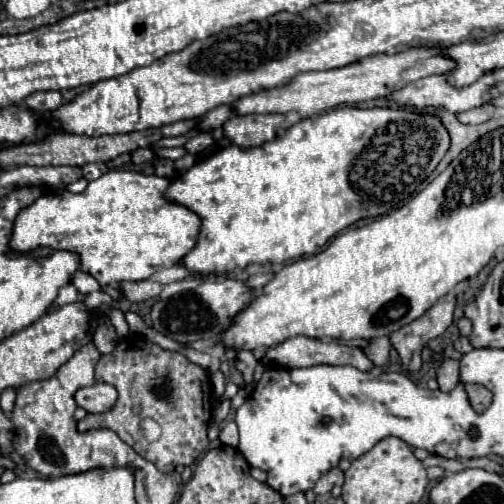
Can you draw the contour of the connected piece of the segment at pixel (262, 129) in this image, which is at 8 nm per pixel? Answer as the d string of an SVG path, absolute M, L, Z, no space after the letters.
M247 114L235 116L225 122L225 136L237 146L257 146L265 144L265 140L273 140L277 136L277 128L283 124L285 116L281 114Z

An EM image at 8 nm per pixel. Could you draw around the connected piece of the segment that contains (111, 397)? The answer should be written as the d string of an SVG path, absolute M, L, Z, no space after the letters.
M93 384L87 388L79 388L75 392L75 402L83 410L91 414L101 414L113 408L117 400L117 390L111 384Z

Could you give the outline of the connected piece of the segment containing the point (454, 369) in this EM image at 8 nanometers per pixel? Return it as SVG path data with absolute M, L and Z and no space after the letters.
M445 358L439 368L437 368L437 382L439 382L439 388L443 392L449 392L457 386L459 382L459 360L455 358Z

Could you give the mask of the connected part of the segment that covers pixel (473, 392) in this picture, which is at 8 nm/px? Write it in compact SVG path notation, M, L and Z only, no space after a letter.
M467 384L465 388L467 388L469 400L471 400L471 406L477 412L483 412L487 408L487 388L481 384Z

